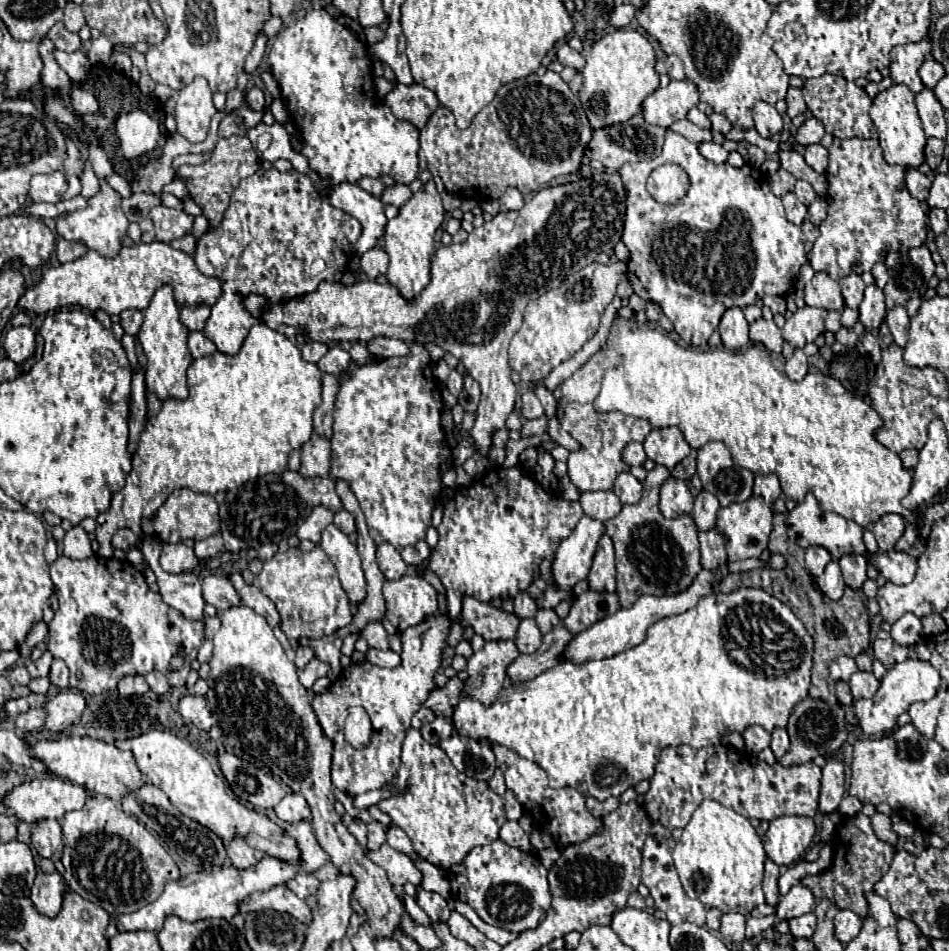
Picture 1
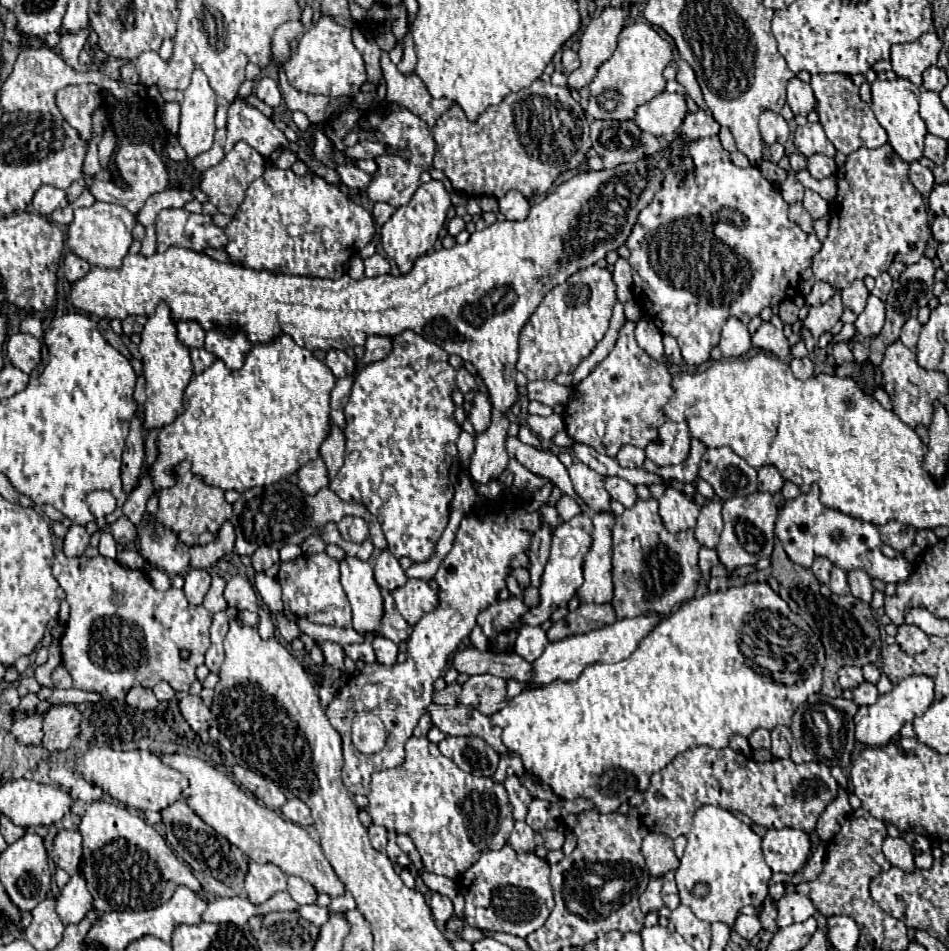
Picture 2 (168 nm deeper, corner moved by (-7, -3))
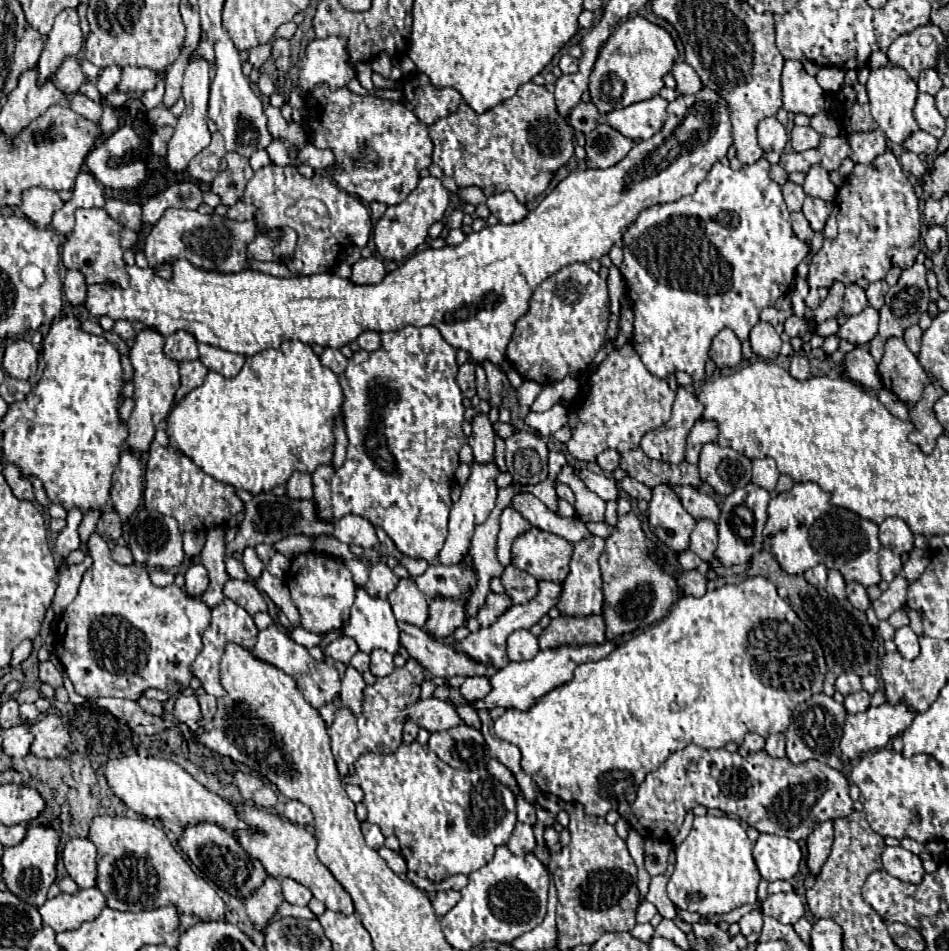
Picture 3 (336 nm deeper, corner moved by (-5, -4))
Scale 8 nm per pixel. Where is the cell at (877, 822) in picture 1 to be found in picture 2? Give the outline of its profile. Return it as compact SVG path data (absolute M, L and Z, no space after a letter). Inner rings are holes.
M886 838L884 846L882 846L882 852L884 852L884 858L904 870L904 872L914 872L916 866L914 866L914 854L910 850L910 846L902 840L902 838Z

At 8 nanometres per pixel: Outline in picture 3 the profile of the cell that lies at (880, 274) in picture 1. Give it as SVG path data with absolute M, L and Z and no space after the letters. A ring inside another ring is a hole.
M876 281L876 283L870 283L870 287L866 289L866 297L868 297L868 303L874 307L874 309L880 309L884 305L884 295L888 291L888 283L886 281Z

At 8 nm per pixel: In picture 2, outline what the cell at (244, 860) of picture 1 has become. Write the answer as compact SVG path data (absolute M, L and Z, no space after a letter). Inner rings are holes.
M250 860L250 870L244 888L248 892L250 902L262 904L276 892L286 890L286 874L274 864L256 864Z

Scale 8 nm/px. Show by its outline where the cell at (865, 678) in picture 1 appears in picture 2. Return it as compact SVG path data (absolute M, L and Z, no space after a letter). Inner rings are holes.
M864 682L864 684L860 684L858 688L854 688L852 694L854 694L854 704L858 704L858 706L874 704L876 698L878 698L878 690L876 690L876 686L870 684L870 682Z

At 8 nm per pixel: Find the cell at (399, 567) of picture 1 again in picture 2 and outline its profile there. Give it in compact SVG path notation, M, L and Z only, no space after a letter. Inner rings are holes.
M388 550L380 552L374 560L374 578L378 582L380 588L392 592L394 588L400 588L406 584L406 574L404 568L400 566L398 558L394 554L390 554Z

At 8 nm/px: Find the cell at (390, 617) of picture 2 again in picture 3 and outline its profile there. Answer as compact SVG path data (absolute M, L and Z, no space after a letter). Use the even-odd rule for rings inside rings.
M400 621L398 629L400 629L400 645L404 645L410 657L422 663L424 669L428 669L436 677L446 677L446 679L454 675L492 677L494 673L498 673L498 667L494 667L492 663L478 663L470 659L466 653L436 641L416 625Z

